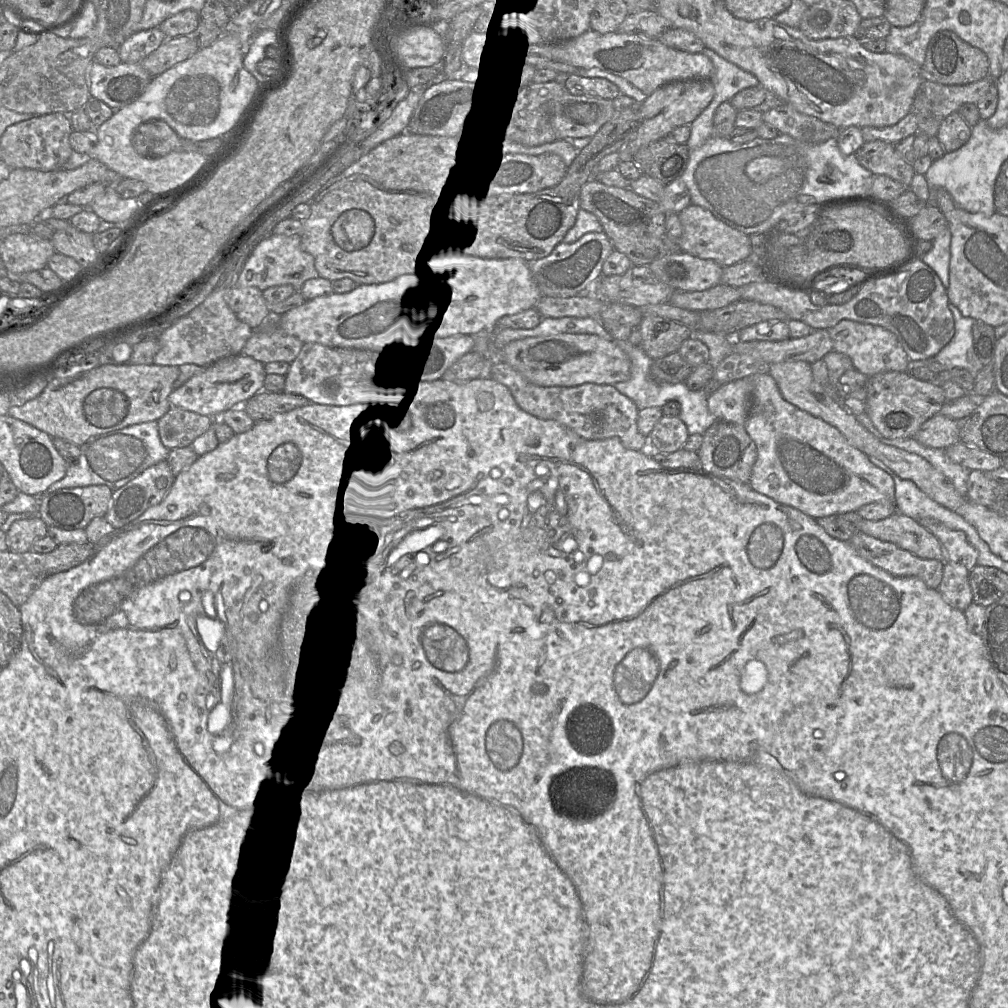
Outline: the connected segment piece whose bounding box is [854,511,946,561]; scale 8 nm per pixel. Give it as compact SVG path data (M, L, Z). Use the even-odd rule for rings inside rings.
M895 512L882 520L861 520L854 525L856 531L887 541L924 559L946 561L939 540L919 521Z

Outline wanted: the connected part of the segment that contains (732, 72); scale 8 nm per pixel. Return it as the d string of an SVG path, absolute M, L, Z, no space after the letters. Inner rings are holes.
M705 47L702 53L712 61L715 67L715 73L710 78L715 88L714 97L709 104L712 111L716 111L722 103L729 102L741 90L760 85L753 74L725 60L713 50Z

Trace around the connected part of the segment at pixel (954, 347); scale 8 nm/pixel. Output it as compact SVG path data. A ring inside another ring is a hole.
M950 302L948 307L954 318L955 334L935 357L945 370L963 368L976 377L984 366L973 345L972 327L976 320L964 317L959 309Z

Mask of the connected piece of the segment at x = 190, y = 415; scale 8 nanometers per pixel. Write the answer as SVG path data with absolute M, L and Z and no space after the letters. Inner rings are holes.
M171 407L157 422L161 442L169 450L190 446L210 427L214 428L214 418L179 407Z

